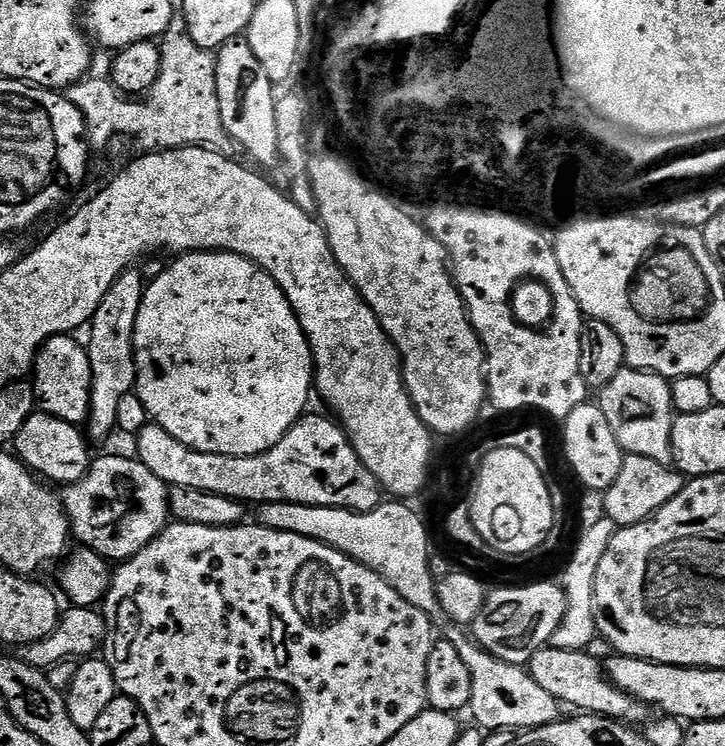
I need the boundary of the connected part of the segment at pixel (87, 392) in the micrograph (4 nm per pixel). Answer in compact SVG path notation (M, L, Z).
M75 335L55 336L45 342L36 354L34 365L34 391L38 397L38 404L45 412L49 412L54 418L62 418L62 422L80 426L87 421L92 406L92 371L90 370L90 358L88 349L83 343L76 341Z

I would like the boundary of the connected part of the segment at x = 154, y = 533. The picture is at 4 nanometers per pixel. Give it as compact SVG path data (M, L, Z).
M100 456L91 461L88 465L88 472L78 482L67 485L62 492L62 503L64 506L64 512L68 516L68 522L70 525L70 532L73 537L76 536L80 539L79 543L83 547L88 548L91 552L97 552L99 556L103 556L105 560L109 562L123 562L134 558L134 554L141 552L146 546L150 546L150 542L154 542L154 538L158 538L164 532L165 528L170 523L170 513L168 510L168 489L169 485L163 484L157 476L150 474L150 470L146 470L146 466L139 458L133 458L128 456Z

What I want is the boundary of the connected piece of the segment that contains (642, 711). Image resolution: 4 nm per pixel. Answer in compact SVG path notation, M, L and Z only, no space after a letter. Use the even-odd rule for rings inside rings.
M545 646L529 658L526 667L534 682L542 686L542 690L549 692L561 705L568 707L569 704L570 707L576 708L572 710L577 713L607 716L609 720L627 722L632 726L640 726L636 725L640 723L643 725L649 719L649 709L618 686L614 686L605 673L603 663L590 658L587 650L571 652Z

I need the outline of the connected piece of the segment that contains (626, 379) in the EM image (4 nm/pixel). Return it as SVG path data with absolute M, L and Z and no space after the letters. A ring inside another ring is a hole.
M631 366L624 367L619 374L611 380L605 388L599 389L598 403L602 414L606 414L606 422L610 422L610 430L614 430L614 438L618 438L620 447L630 456L654 458L654 462L668 464L672 459L670 434L674 409L672 407L672 385L665 377L656 375L655 372L645 372Z

